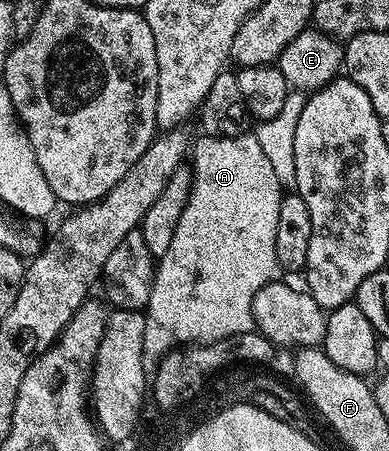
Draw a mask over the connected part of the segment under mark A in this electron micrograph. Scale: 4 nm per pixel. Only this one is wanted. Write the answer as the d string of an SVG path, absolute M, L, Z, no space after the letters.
M249 132L233 138L202 137L198 142L196 139L191 150L193 186L189 199L166 254L156 263L149 303L143 307L146 320L143 356L149 364L160 363L174 347L218 342L237 334L250 333L255 326L257 294L279 274L275 227L279 224L283 189L266 153L259 146L259 140Z

